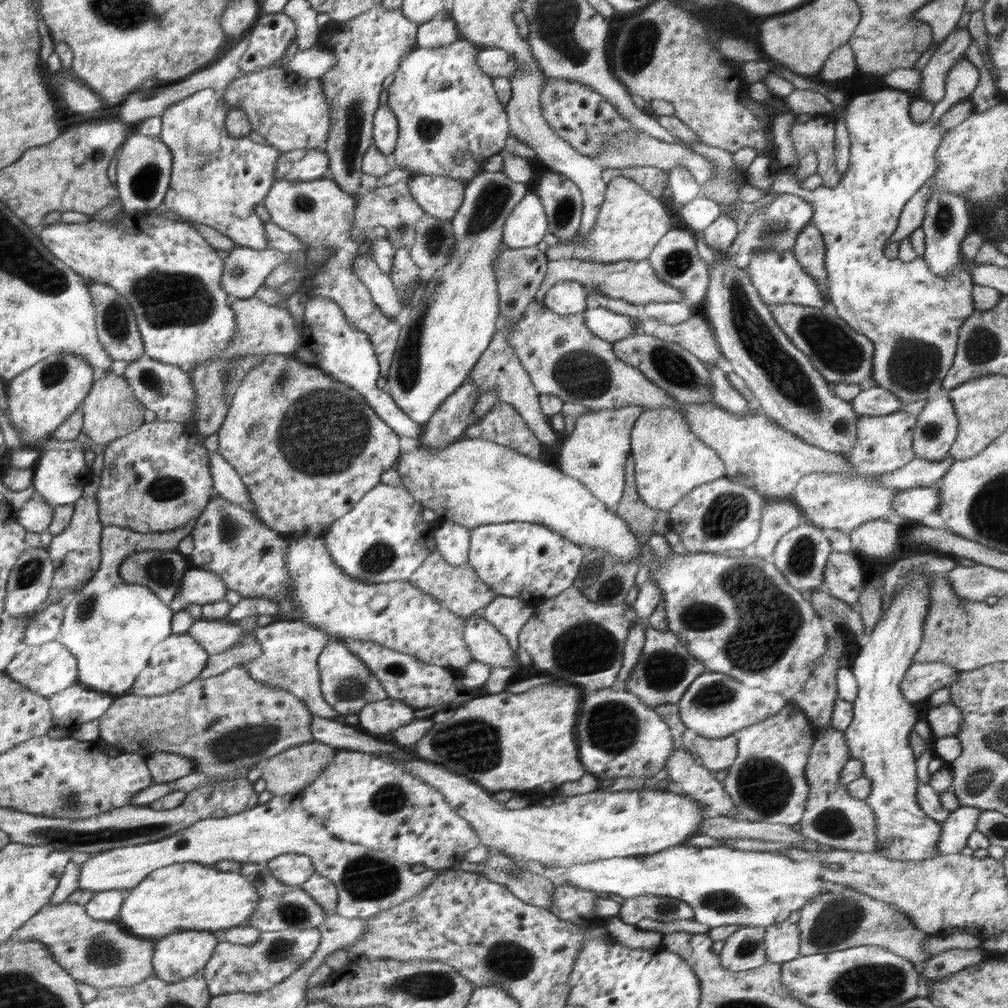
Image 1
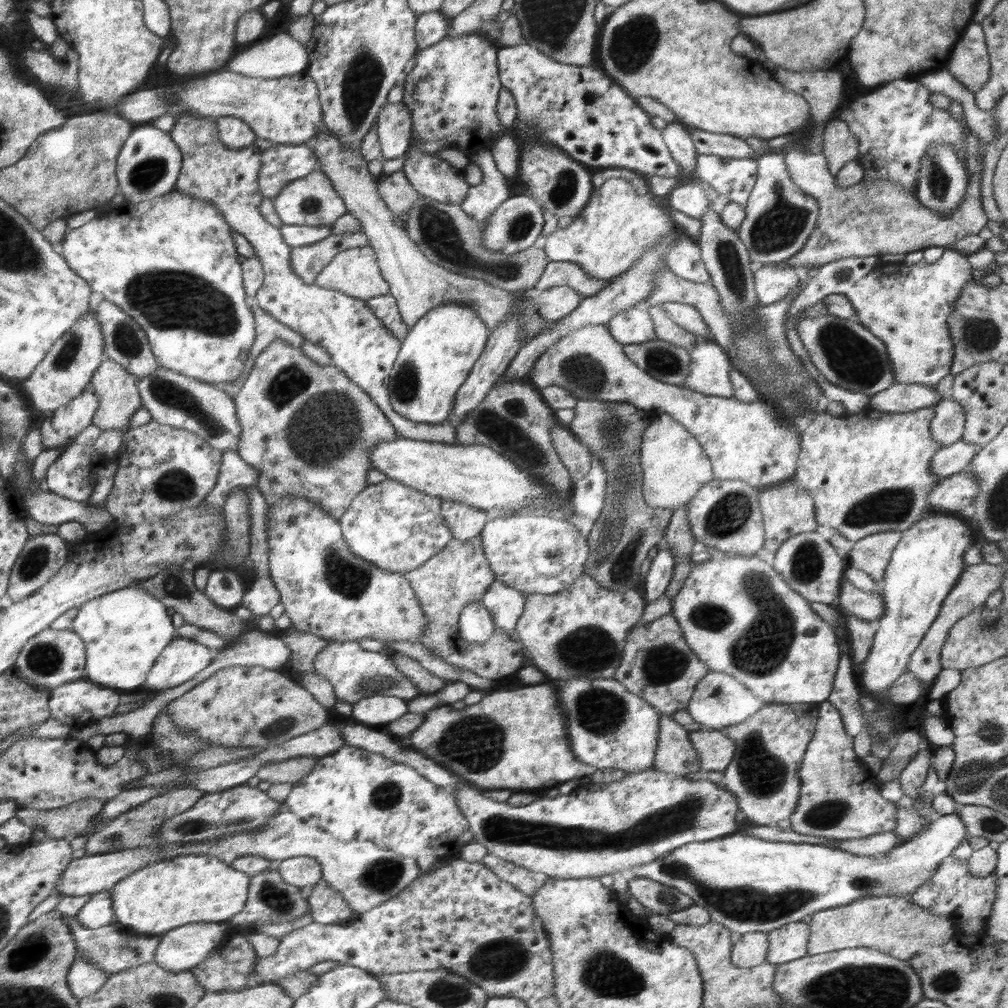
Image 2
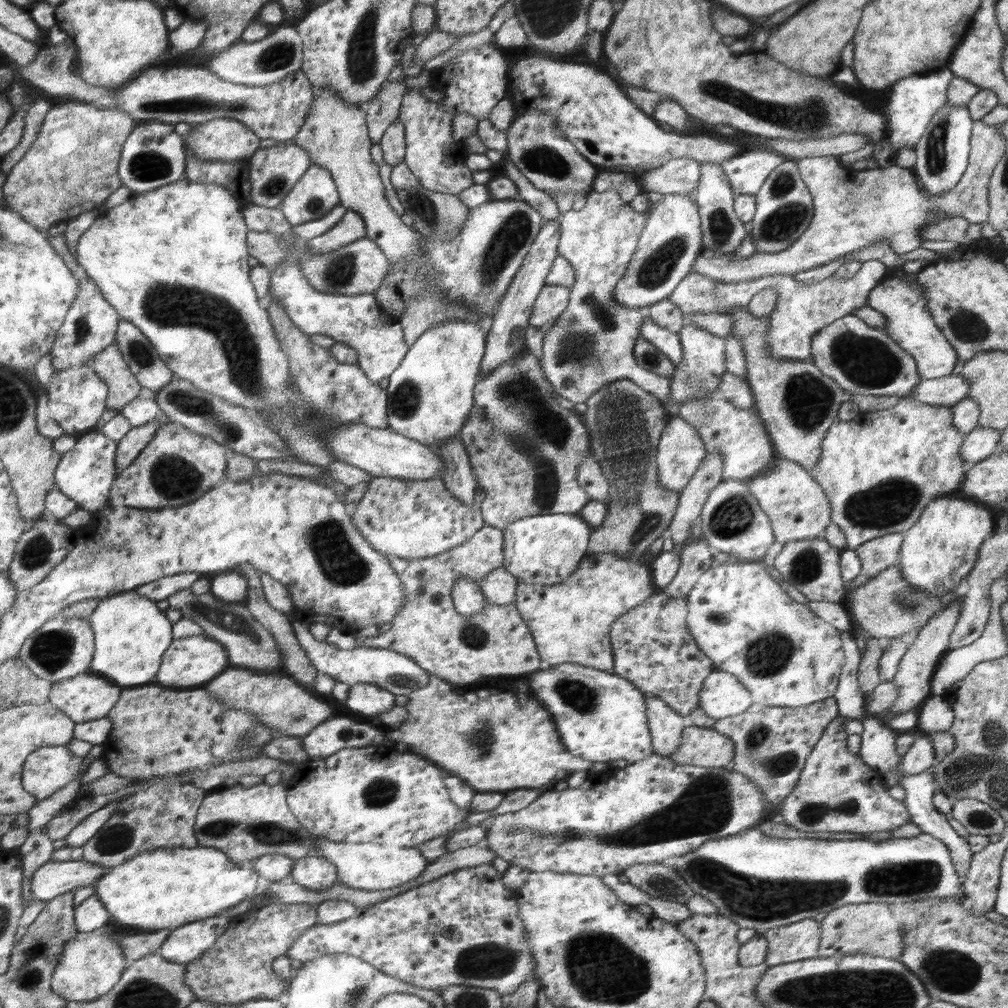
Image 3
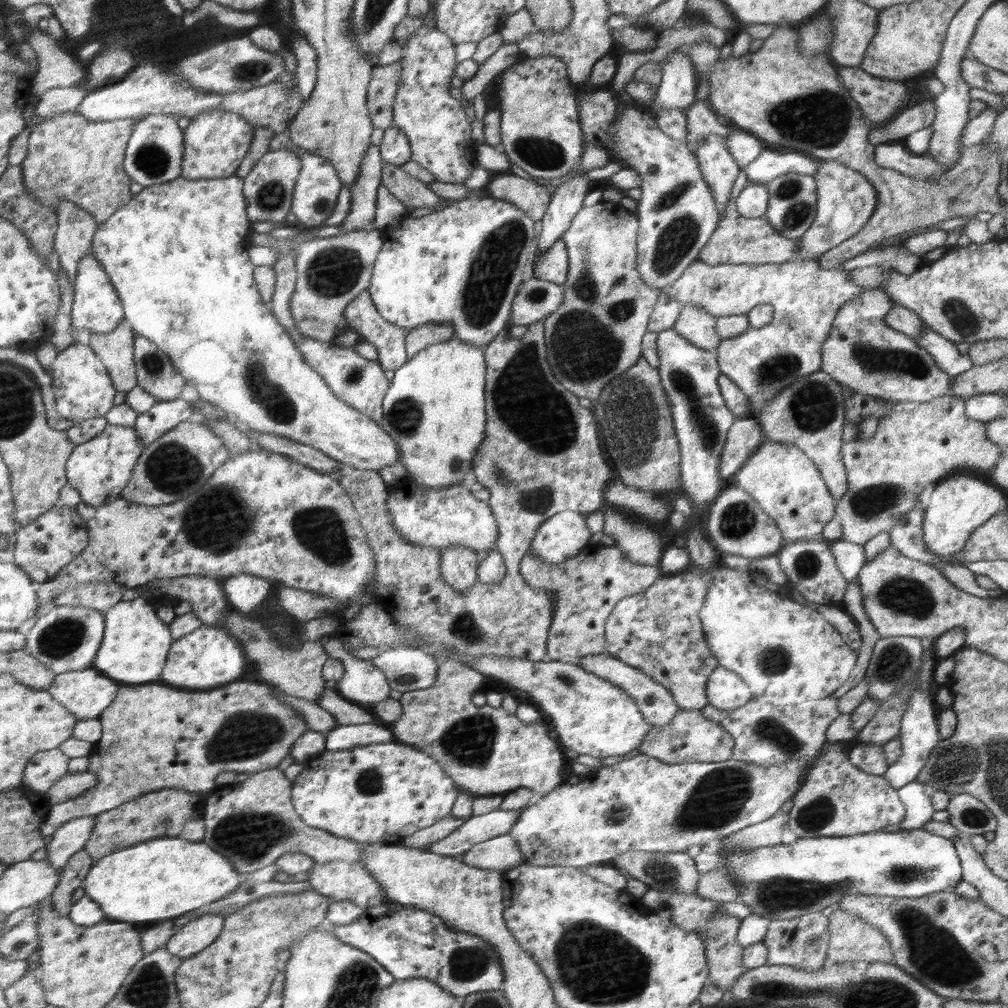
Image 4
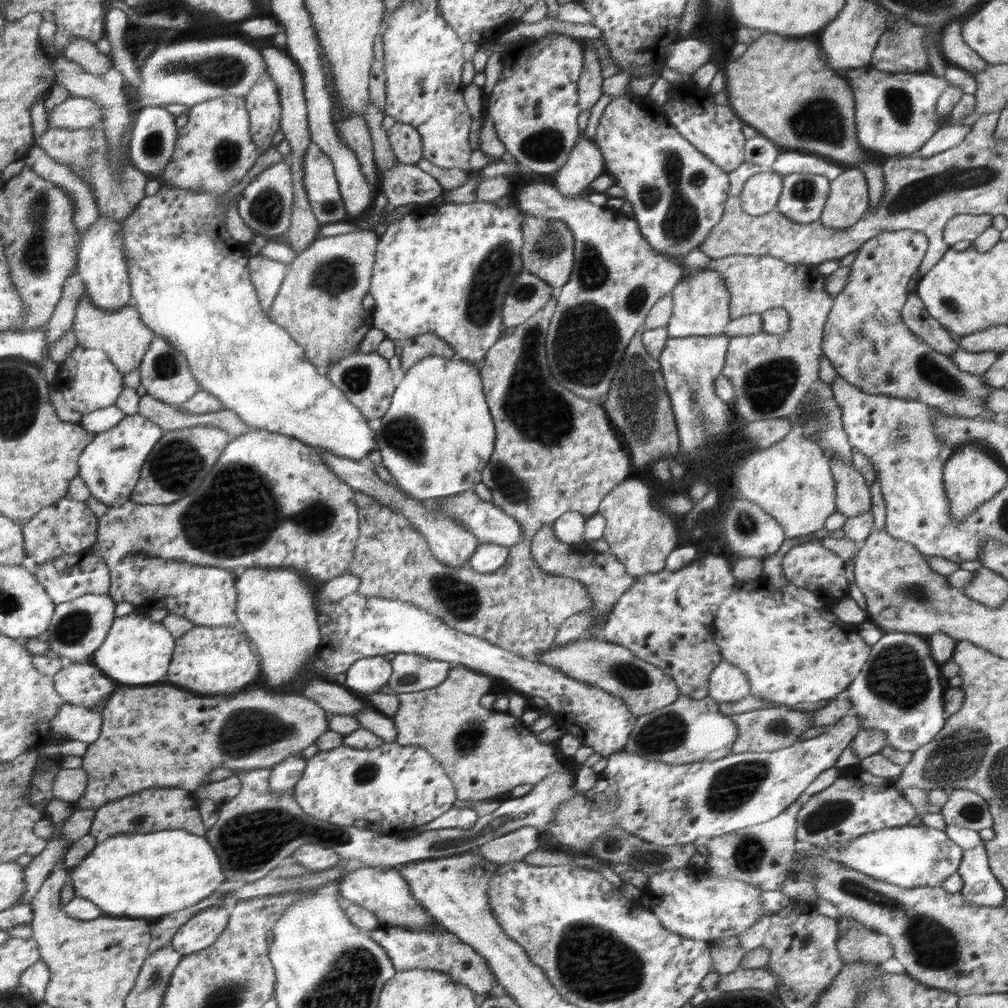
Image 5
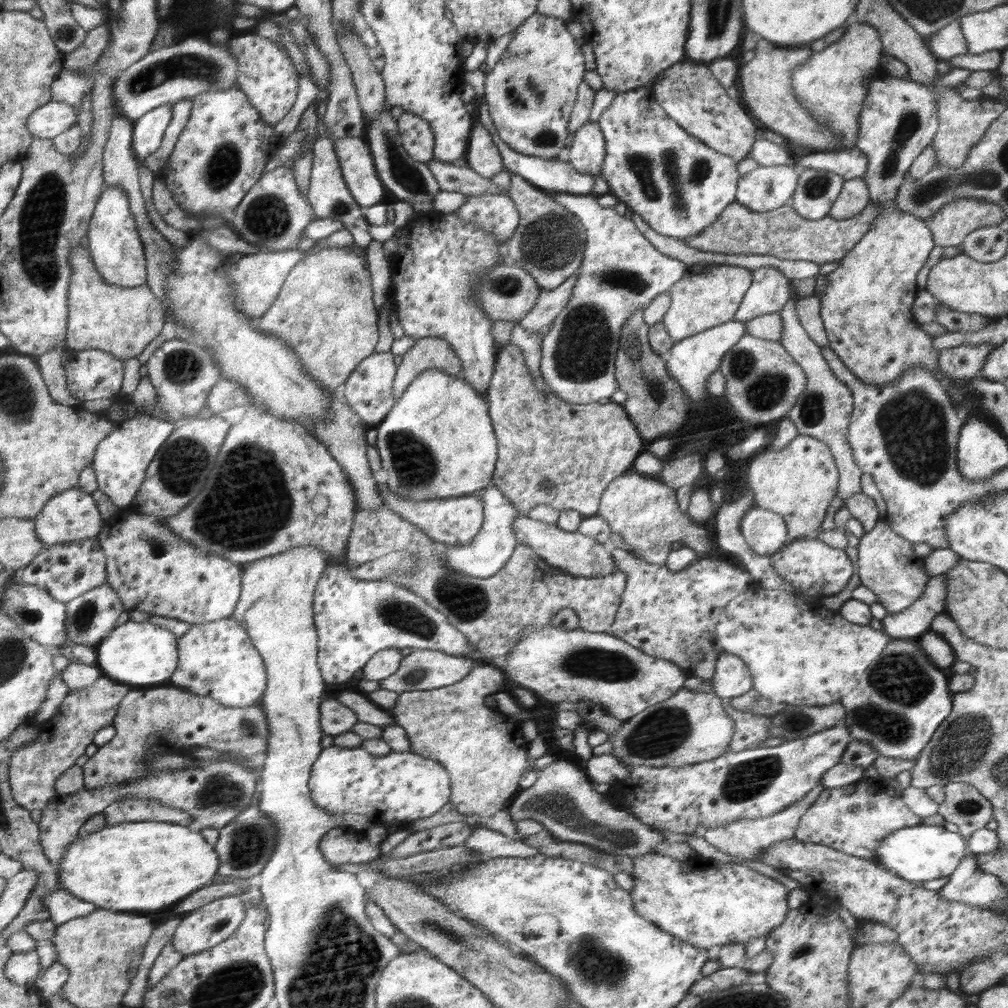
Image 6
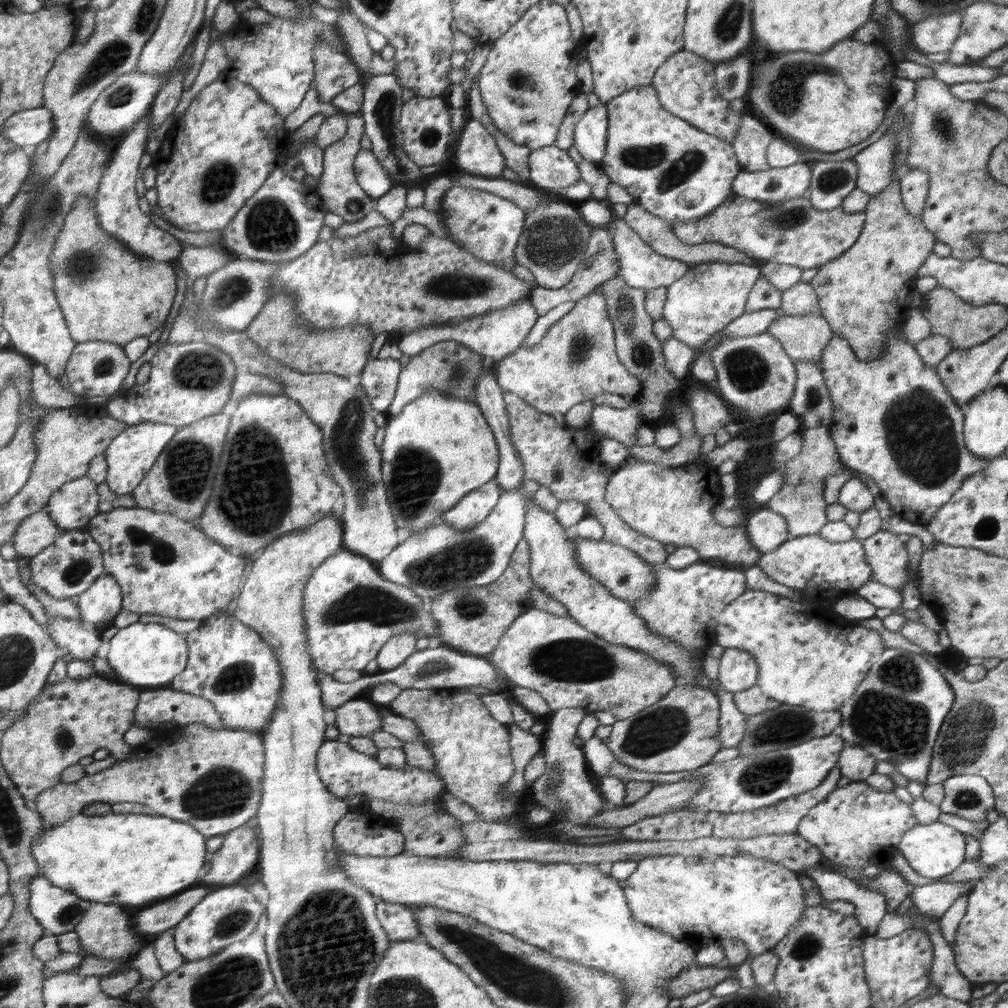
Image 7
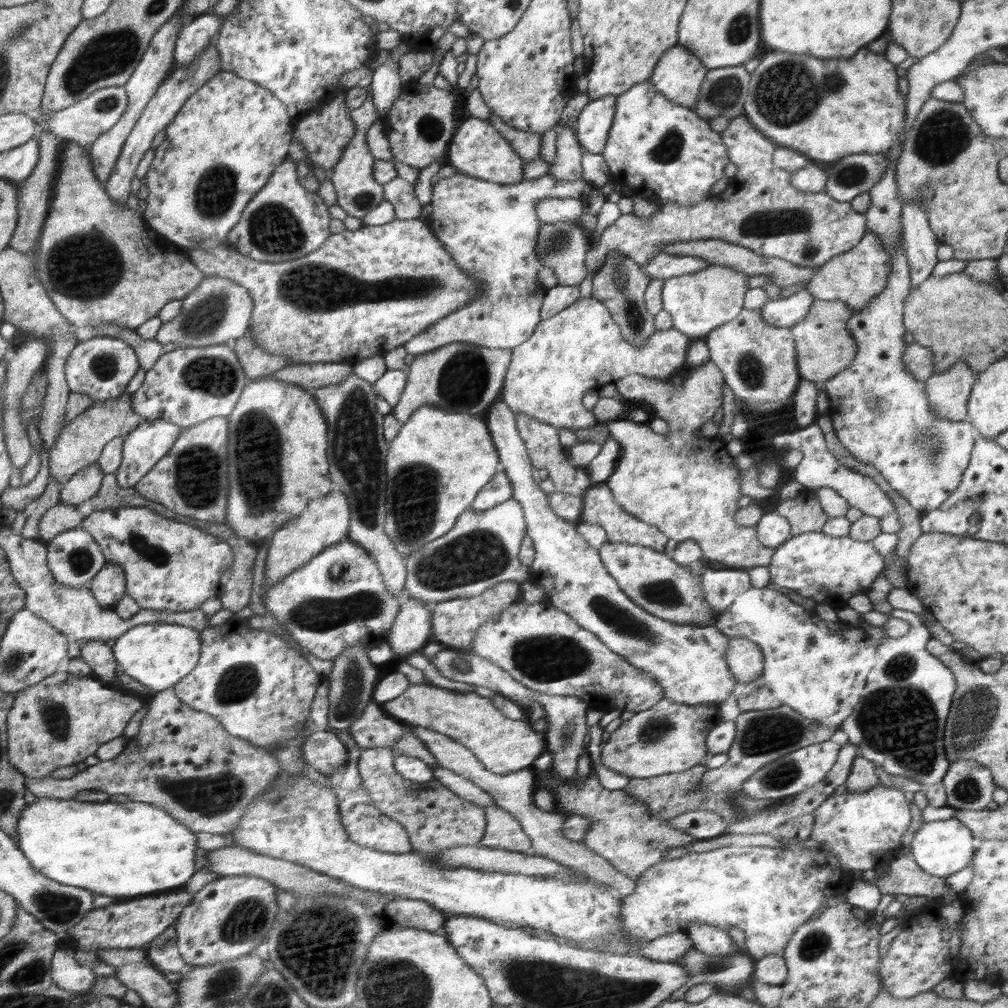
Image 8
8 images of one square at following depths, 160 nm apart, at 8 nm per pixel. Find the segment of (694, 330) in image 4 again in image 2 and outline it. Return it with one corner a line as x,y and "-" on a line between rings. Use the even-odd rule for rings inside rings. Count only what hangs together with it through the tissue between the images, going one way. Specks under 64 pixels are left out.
705,339
690,350
690,369
682,387
712,397
730,398
734,389
729,375
734,368
728,351
714,340

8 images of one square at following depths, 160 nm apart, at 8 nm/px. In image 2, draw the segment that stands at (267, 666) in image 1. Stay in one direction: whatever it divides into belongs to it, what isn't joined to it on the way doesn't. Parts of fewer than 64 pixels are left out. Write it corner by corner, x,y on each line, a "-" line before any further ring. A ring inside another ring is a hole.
294,626
286,629
285,633
280,630
276,635
291,648
291,657
280,672
294,683
299,683
303,674
315,672
313,662
317,654
327,646
326,639
308,631
298,630

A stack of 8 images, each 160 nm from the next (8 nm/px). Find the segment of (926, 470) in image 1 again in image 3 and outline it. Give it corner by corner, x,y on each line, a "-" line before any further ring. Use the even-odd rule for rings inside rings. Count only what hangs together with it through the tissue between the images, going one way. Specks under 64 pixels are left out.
977,426
972,429
960,445
959,457
965,466
972,466
988,455
995,452
997,442
1000,440
1002,430
988,428
987,426

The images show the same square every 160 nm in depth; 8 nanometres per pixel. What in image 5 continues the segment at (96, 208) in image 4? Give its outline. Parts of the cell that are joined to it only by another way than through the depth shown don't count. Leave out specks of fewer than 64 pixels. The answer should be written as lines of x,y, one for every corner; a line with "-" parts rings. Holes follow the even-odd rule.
48,126
47,131
37,139
35,145
57,163
67,164
73,174
89,184
99,210
99,216
111,216
116,221
125,219
133,208
146,197
144,186
150,178
143,171
128,165
120,178
115,177
111,169
109,136
106,129
66,130

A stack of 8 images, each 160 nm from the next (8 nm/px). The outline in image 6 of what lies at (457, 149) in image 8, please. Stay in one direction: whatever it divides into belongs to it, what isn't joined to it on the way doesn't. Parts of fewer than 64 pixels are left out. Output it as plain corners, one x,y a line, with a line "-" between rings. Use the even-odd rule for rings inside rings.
477,122
471,130
464,158
467,166
484,178
491,179
503,170
503,158
492,139
492,134

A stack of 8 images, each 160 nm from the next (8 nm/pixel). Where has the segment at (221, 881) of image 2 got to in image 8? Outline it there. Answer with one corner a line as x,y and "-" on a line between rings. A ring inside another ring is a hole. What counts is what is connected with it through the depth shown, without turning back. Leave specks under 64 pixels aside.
51,796
36,797
32,806
25,808
19,817
18,837
15,842
31,865
48,878
115,898
144,897
146,894
182,886
191,880
196,858
195,832
166,809
129,800
124,804
115,802
78,802
60,800

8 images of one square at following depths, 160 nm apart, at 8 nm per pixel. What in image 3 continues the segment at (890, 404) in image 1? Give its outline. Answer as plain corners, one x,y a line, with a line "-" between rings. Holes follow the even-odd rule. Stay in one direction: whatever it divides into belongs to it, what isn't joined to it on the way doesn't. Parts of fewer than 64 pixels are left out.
950,374
945,377
921,380
909,396
924,404
952,406
968,397
968,391
969,380
966,380
962,374
957,376

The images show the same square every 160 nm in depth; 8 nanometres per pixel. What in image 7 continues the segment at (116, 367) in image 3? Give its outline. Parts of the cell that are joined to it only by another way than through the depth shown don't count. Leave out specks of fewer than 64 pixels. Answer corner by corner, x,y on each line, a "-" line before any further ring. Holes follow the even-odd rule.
81,196
69,212
48,266
55,274
55,294
76,343
100,340
126,346
161,326
177,293
174,262
148,263
100,228
94,198

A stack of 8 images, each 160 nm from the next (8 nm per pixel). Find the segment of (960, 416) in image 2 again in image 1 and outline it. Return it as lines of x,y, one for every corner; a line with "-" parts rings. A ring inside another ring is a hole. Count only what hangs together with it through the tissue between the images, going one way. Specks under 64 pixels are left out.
945,391
927,399
916,419
912,437
915,458
942,460
958,434
958,419
954,405

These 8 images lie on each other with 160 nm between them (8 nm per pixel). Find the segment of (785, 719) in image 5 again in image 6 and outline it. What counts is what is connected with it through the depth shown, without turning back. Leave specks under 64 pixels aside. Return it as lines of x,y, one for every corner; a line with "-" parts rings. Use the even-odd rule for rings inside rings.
724,700
724,712
732,718
734,722
734,735
732,736
729,750
732,752
747,750
768,739
768,729
770,729
770,717
744,713
736,710

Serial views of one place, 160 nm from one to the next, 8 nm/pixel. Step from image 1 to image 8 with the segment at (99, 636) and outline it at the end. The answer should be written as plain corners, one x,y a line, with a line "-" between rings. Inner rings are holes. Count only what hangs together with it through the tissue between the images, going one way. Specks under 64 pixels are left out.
150,623
130,629
111,647
120,672
144,684
150,694
170,689
196,666
200,656
201,630
176,623

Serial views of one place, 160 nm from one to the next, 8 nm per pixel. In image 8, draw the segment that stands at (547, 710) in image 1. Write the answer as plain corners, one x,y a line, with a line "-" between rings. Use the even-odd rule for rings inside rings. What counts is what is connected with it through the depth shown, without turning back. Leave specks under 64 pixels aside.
413,684
394,700
382,704
382,708
399,722
423,726
458,742
468,748
482,762
484,769
494,775
506,775
532,767
538,755
545,751
544,733
534,731
526,720
506,718
488,697
475,692
460,693
432,684

